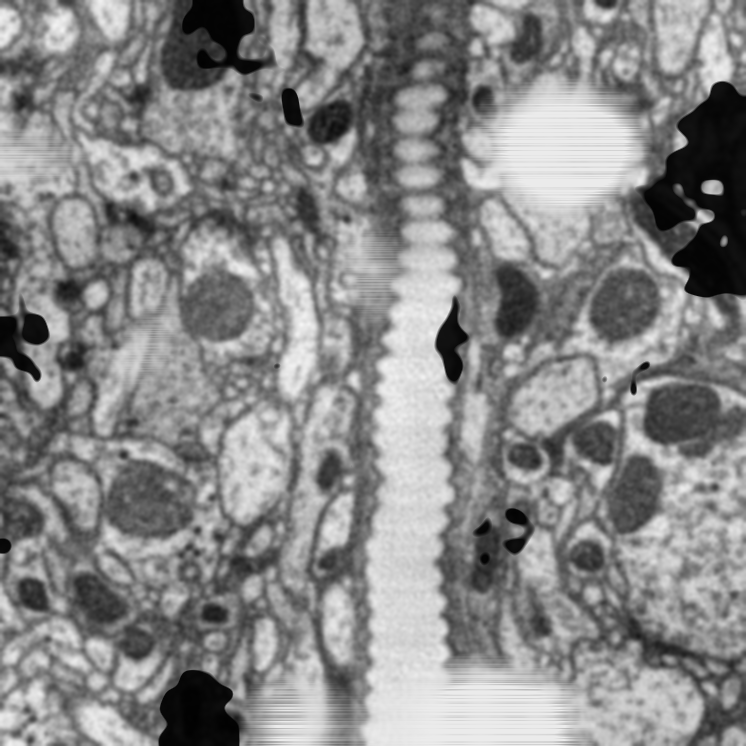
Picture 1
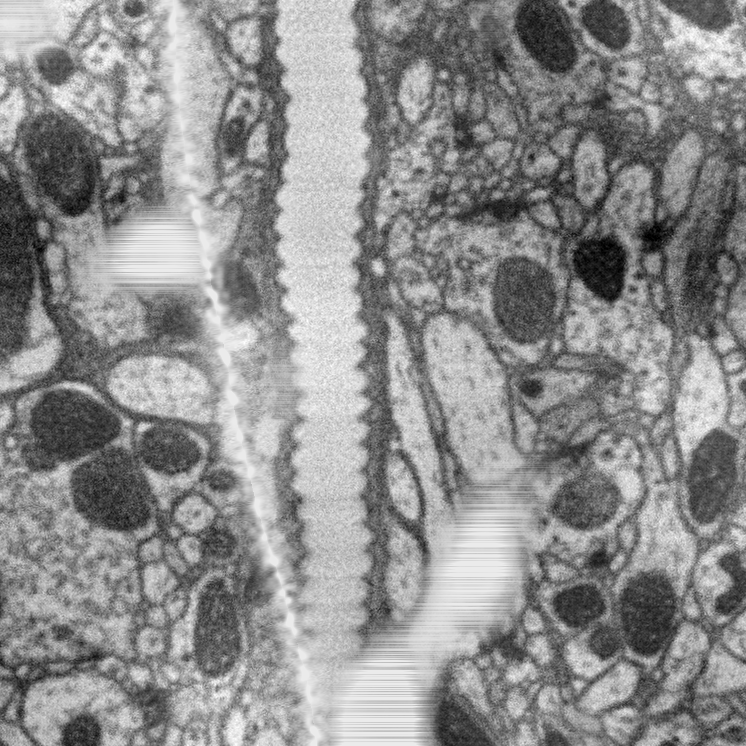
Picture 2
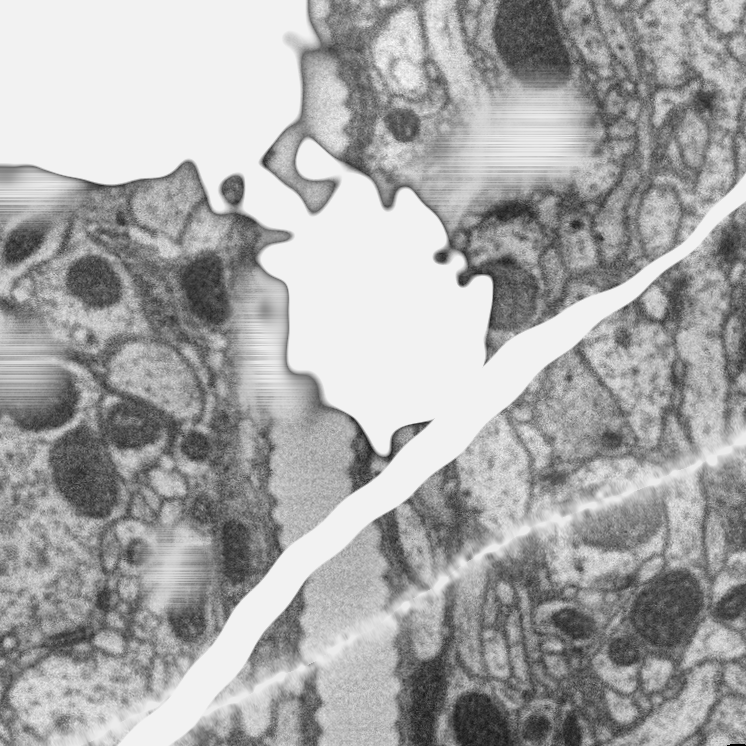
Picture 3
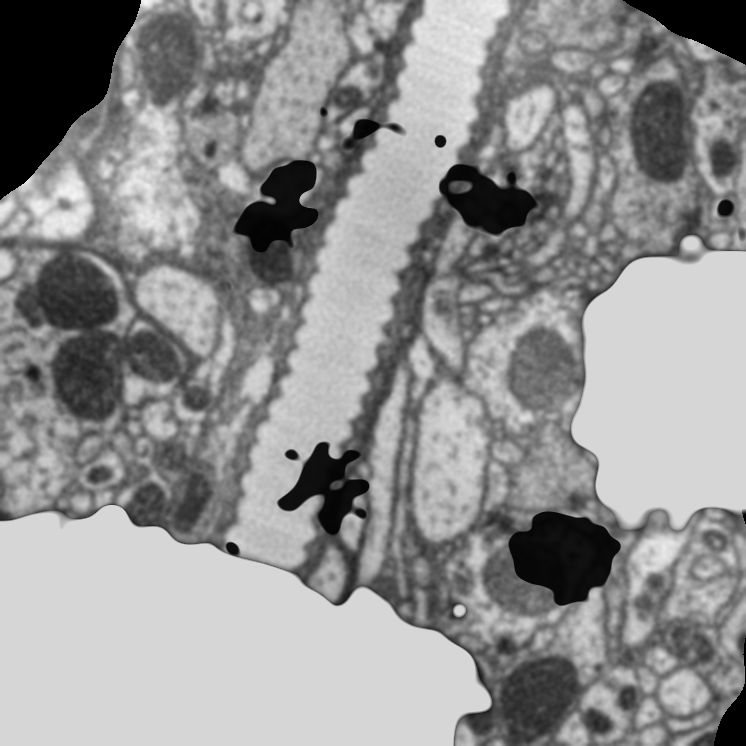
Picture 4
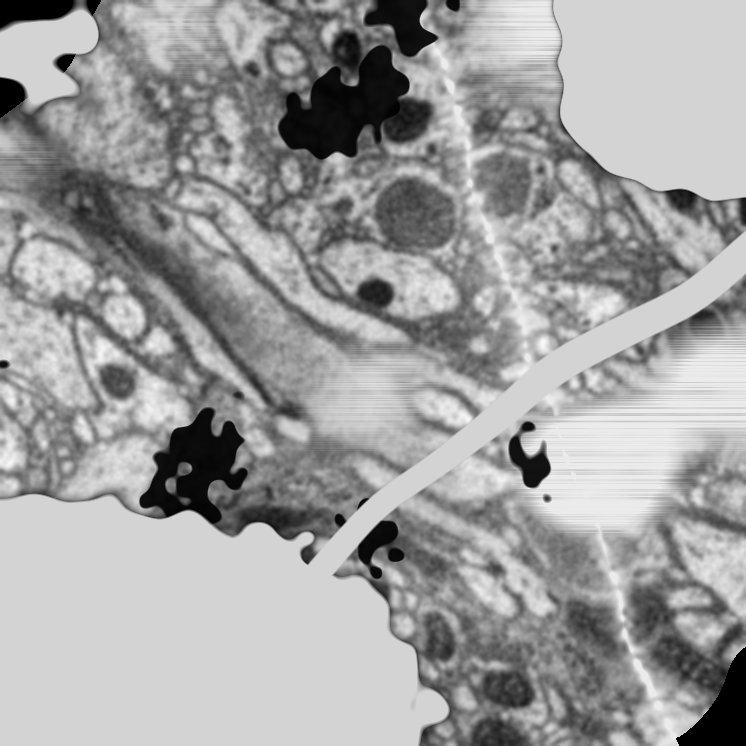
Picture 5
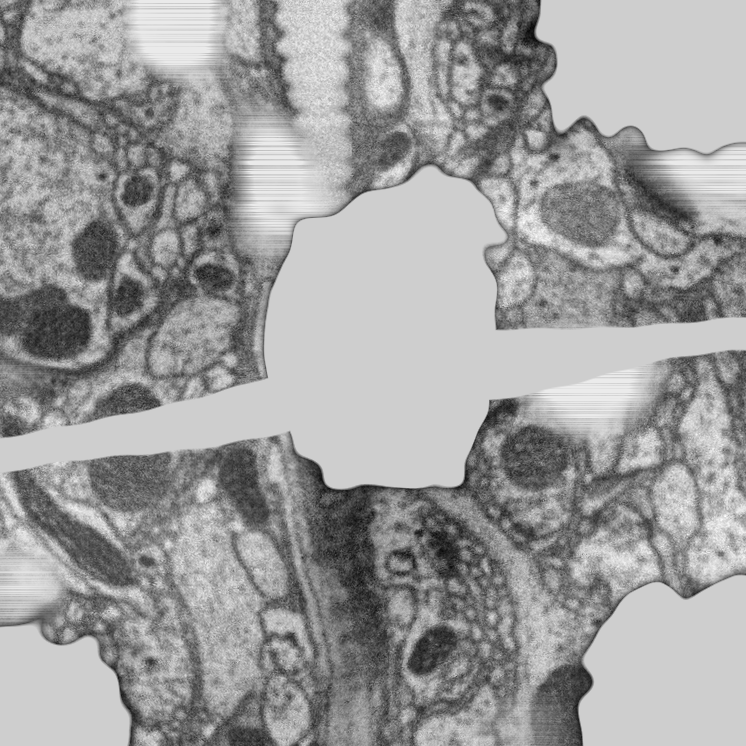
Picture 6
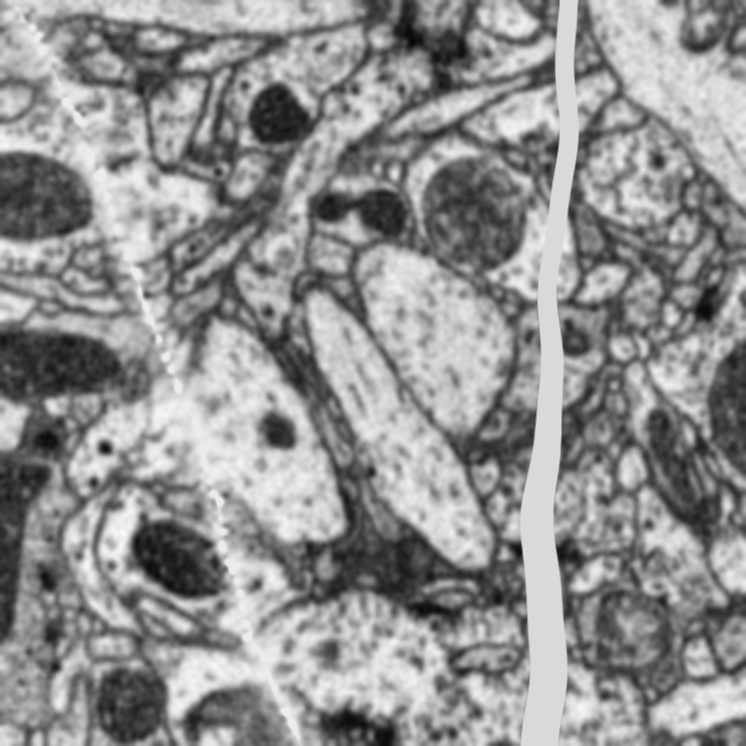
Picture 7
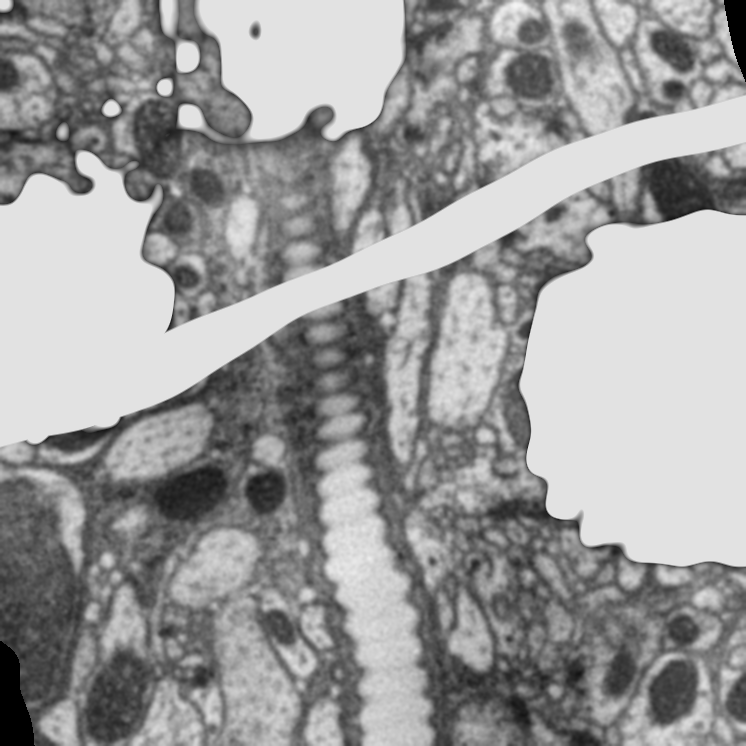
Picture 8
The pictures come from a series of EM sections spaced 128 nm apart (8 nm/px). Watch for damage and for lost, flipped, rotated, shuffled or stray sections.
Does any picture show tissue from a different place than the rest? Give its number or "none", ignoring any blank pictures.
7

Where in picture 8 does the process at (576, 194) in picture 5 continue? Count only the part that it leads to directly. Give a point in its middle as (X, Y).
(594, 81)

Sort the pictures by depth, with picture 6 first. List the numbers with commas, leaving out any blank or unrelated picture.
6, 1, 3, 4, 2, 8, 5

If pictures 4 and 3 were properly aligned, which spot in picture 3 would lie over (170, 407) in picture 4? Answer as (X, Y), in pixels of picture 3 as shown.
(174, 470)

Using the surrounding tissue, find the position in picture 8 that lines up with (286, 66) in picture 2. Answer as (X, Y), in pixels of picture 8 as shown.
(358, 704)

